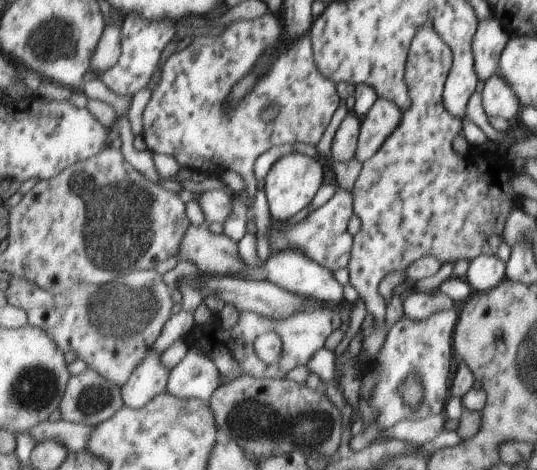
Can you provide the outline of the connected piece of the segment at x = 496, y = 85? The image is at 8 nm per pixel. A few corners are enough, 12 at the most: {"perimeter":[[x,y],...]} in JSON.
{"perimeter":[[499,73],[485,81],[488,117],[513,120],[520,99]]}

